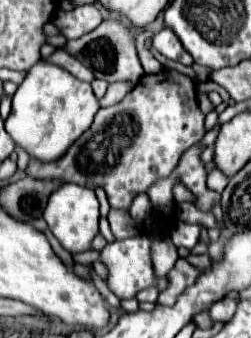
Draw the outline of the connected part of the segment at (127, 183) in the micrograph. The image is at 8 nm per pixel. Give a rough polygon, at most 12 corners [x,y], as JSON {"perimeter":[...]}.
{"perimeter":[[144,73],[62,159],[28,175],[104,187],[110,207],[202,137],[196,83]]}

